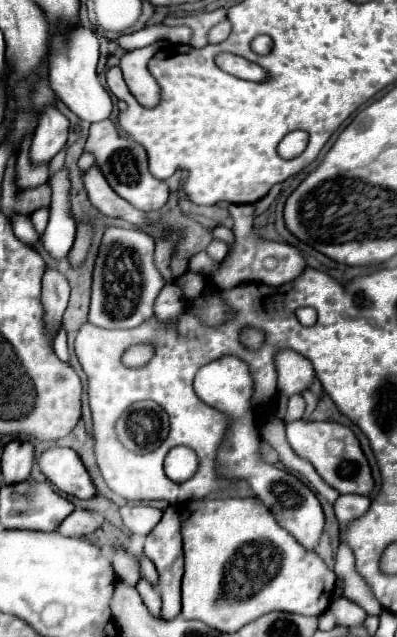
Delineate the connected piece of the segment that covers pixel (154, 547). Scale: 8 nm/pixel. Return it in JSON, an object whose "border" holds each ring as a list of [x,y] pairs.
{"border":[[[169,506],[163,512],[163,518],[159,524],[149,532],[145,540],[145,556],[155,564],[159,572],[159,584],[157,588],[161,590],[163,606],[161,606],[161,618],[163,620],[173,620],[181,612],[181,578],[183,578],[183,542],[181,542],[181,522],[179,514],[175,512],[173,506]]]}

